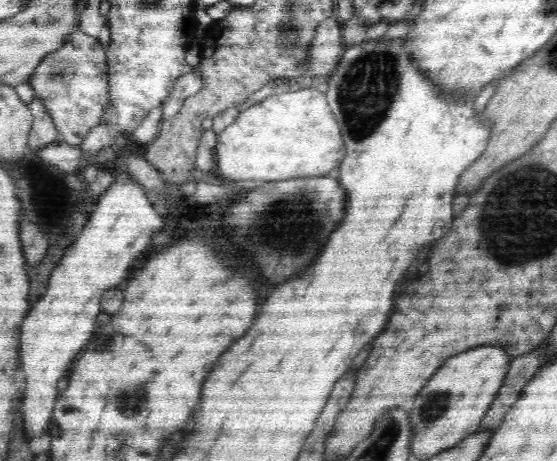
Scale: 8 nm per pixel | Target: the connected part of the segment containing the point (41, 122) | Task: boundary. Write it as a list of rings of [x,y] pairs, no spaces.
[[[34,98],[29,104],[33,115],[33,124],[29,133],[28,146],[33,152],[37,152],[50,143],[59,141],[59,133],[53,119],[46,111],[44,103]]]

